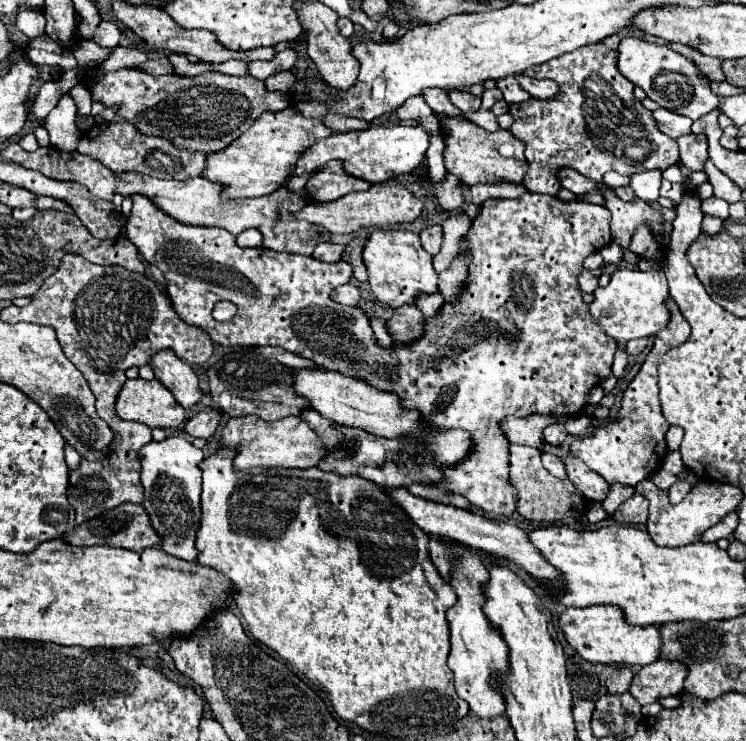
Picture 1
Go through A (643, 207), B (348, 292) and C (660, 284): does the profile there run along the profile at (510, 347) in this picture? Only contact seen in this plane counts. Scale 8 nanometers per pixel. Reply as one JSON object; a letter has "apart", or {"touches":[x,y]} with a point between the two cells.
{"A":{"touches":[609,221]},"B":{"touches":[336,300]},"C":{"touches":[600,328]}}

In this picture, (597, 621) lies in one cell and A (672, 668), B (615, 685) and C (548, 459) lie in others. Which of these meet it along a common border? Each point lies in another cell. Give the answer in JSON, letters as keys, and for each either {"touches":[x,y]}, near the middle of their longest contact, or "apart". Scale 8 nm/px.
{"A":{"touches":[648,664]},"B":{"touches":[625,665]},"C":"apart"}

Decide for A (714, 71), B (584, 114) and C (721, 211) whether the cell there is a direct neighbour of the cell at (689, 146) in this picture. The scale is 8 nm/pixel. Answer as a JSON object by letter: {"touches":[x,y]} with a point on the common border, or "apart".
{"A":"apart","B":{"touches":[678,151]},"C":"apart"}

